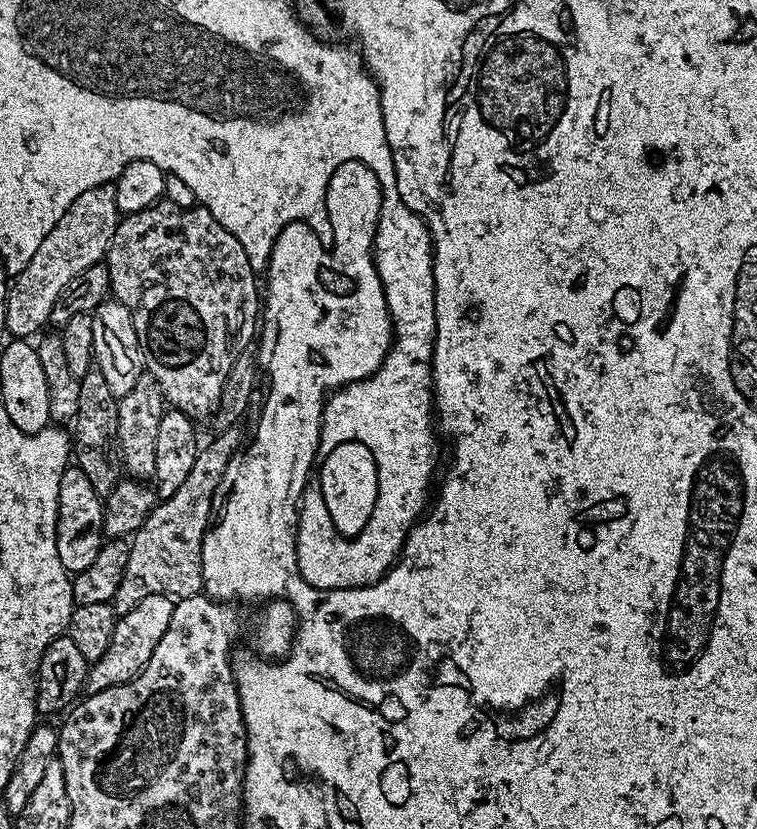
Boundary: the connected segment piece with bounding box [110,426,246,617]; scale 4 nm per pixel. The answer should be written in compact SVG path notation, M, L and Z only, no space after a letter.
M233 426L217 431L217 436L197 451L190 475L177 493L160 500L146 522L142 522L140 529L132 533L126 574L122 574L116 597L110 601L117 617L134 610L134 606L138 606L142 598L150 598L150 594L163 594L176 600L201 595L204 587L202 542L214 516L216 491L222 482L222 474L226 474L226 466L230 466L233 456L241 451L246 440L238 429Z

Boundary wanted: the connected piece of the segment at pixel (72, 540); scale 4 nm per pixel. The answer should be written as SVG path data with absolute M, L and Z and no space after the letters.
M70 466L62 474L62 482L58 486L58 562L62 562L69 574L86 570L86 566L91 566L94 558L98 558L98 550L105 542L104 501L98 490L94 490L94 482L90 482L83 470L78 466Z

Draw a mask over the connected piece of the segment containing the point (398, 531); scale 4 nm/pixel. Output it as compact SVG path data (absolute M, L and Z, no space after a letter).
M422 452L420 468L416 468L414 472L410 470L410 474L406 472L406 468L400 468L400 470L404 470L400 474L400 478L384 480L384 484L380 484L380 503L377 505L371 524L368 524L368 529L363 536L360 536L358 540L353 540L351 543L345 543L339 536L336 536L336 533L333 532L332 524L329 523L328 512L325 511L324 502L317 495L316 488L309 488L307 496L304 497L300 533L296 535L296 565L300 571L301 578L310 586L321 590L366 588L369 584L377 584L379 580L383 580L384 575L400 559L400 554L404 550L404 543L408 541L412 528L425 515L426 509L429 507L430 497L434 492L434 482L426 482L426 476L430 472L430 464L432 464L432 456L426 456Z

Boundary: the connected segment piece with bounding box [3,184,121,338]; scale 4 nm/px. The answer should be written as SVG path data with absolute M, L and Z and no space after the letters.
M112 184L86 190L86 194L78 194L78 198L74 198L74 206L70 206L54 230L42 238L42 246L38 246L34 258L30 258L26 270L11 281L6 300L6 322L3 325L9 337L35 337L41 331L39 328L51 321L54 306L68 291L70 282L74 282L74 278L78 278L86 266L94 266L107 257L110 238L114 238L120 215L116 189Z

